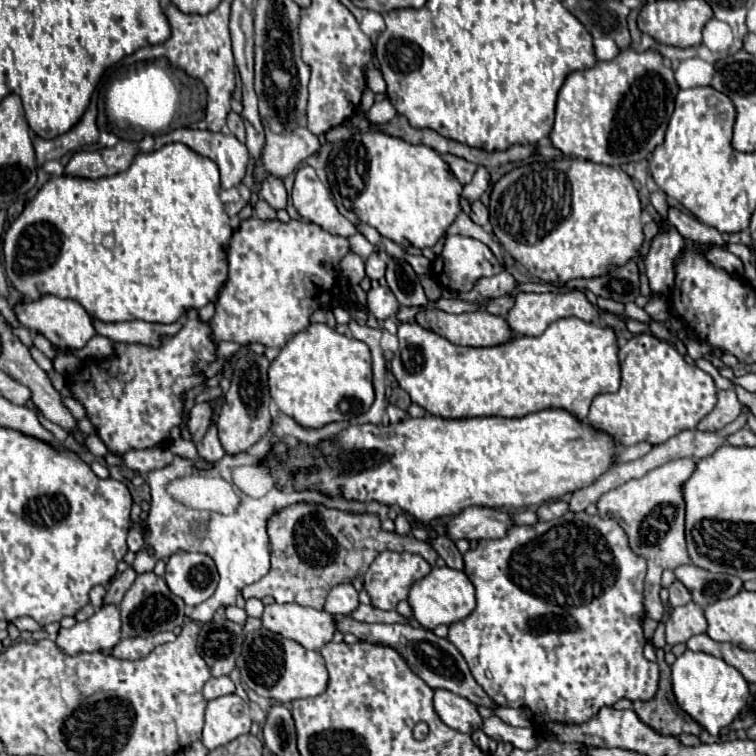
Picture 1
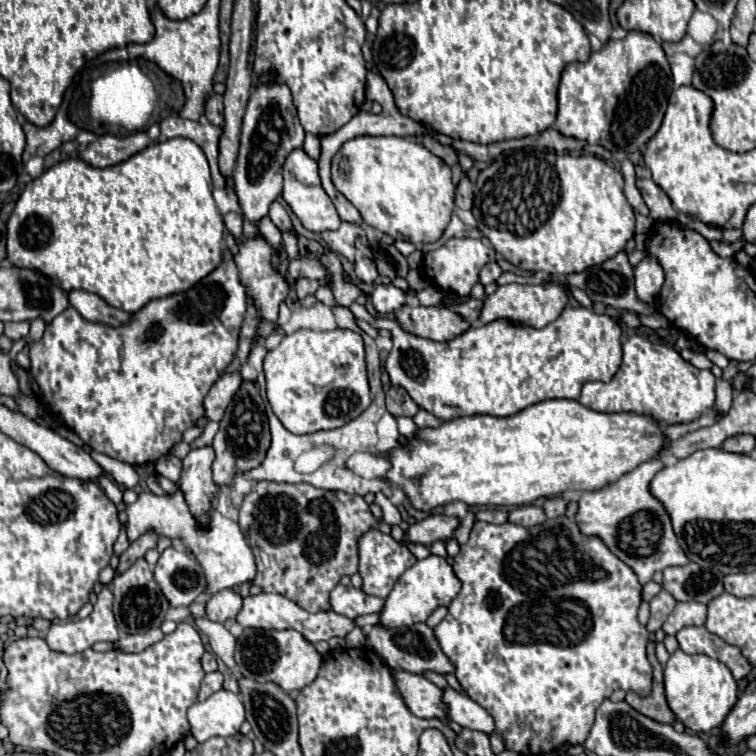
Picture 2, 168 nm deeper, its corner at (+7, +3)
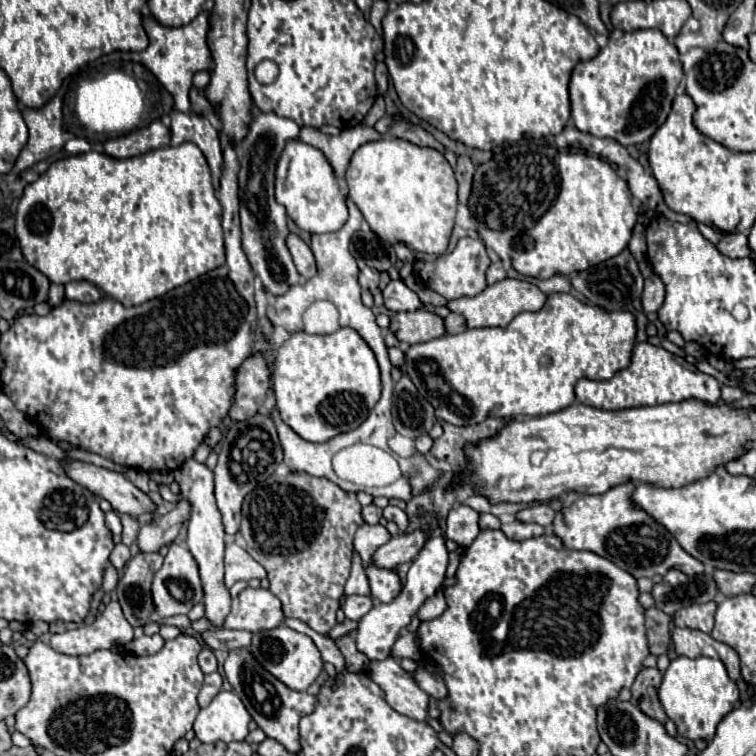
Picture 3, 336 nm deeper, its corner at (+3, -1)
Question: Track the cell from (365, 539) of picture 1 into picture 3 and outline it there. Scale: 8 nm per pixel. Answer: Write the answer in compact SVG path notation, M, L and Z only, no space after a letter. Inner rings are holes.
M274 474L264 484L256 486L242 504L242 526L248 554L266 568L270 580L270 592L282 602L286 618L306 622L318 634L330 632L336 626L336 612L344 594L344 584L350 576L352 542L356 530L364 524L360 516L362 506L354 492L346 492L328 478L316 478L310 474Z

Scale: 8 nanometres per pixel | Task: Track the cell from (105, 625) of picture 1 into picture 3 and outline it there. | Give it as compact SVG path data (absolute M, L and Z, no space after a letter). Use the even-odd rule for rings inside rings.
M112 600L92 624L62 634L52 634L50 646L62 654L82 656L92 654L94 650L100 648L126 646L130 640L132 640L132 626L124 618L120 604Z

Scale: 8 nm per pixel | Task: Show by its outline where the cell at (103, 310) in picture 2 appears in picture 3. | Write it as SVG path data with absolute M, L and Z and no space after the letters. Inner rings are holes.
M74 280L66 284L66 298L68 300L78 300L78 302L96 302L100 300L100 290L86 280Z

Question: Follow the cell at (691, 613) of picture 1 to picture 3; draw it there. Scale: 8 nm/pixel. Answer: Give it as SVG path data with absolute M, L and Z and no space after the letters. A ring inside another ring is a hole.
M716 602L692 604L678 610L674 622L680 628L696 628L702 632L710 632L714 626L714 614L716 614Z

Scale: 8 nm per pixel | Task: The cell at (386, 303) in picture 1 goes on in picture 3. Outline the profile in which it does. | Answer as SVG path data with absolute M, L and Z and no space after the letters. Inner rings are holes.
M390 280L388 286L382 290L382 294L384 294L384 306L392 312L422 308L418 294L410 290L402 280Z

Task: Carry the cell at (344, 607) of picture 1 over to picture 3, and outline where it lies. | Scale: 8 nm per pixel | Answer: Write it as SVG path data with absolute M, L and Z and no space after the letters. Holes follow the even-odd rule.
M346 596L344 614L350 620L360 620L364 614L372 610L372 600L368 596Z

